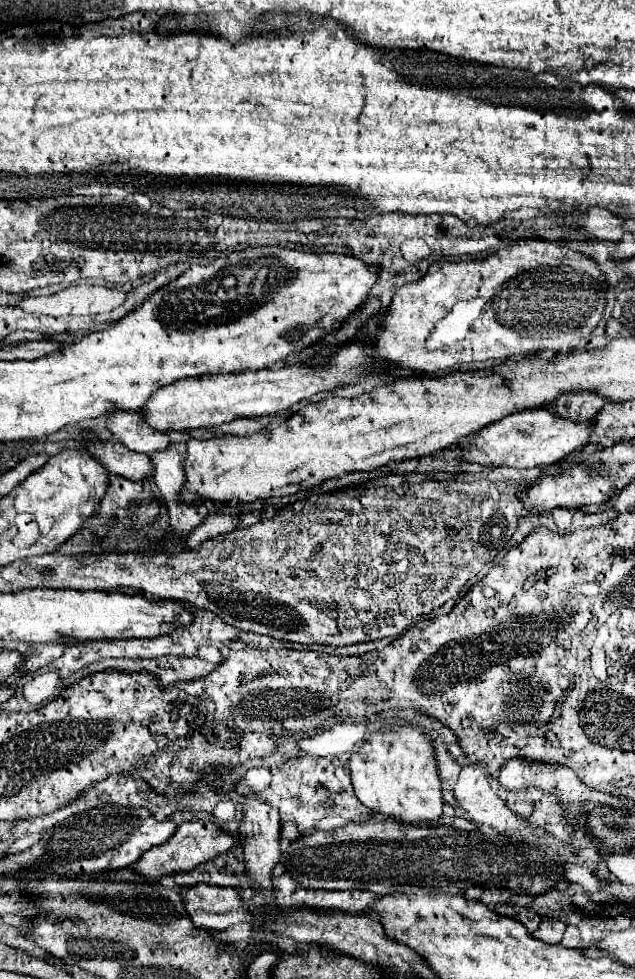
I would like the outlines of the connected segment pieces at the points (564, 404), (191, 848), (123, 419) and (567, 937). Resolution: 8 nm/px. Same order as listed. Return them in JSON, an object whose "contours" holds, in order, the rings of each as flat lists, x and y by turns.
{"contours":[[[584,390,582,394,562,394,558,396,558,400,554,402,554,410,558,414,566,414,570,418,578,418,578,420,588,420,592,416,596,416,602,406,604,400,600,394,594,394,592,390]],[[184,822,176,828,174,836,168,838,164,844,158,844,154,848,150,848,146,854,142,854,142,858,134,864,130,864,130,868,136,874,142,874,144,878,162,878,162,876,170,876,176,872,188,872,194,870,198,864,208,862,212,858,216,858,218,854,228,852,234,846,234,838,226,832,222,832,216,824,212,822]],[[114,410,114,414,106,416,106,428,134,452,152,454,168,446,168,438,162,432,150,430,142,414,134,410]],[[566,923,566,931,563,935,561,944,567,948,578,948,584,951,588,949,583,949,581,943,581,932,579,928,573,923]]]}

